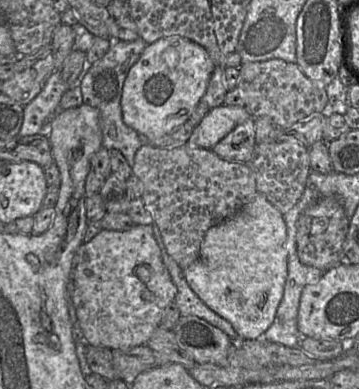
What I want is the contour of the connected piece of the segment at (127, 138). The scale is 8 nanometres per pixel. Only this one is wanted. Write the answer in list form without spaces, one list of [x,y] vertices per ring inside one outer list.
[[[141,37],[134,41],[115,40],[108,52],[89,67],[80,83],[83,102],[99,111],[102,146],[107,150],[112,148],[120,150],[131,167],[134,165],[137,150],[144,144],[144,136],[123,122],[120,101],[127,74],[147,45]]]

